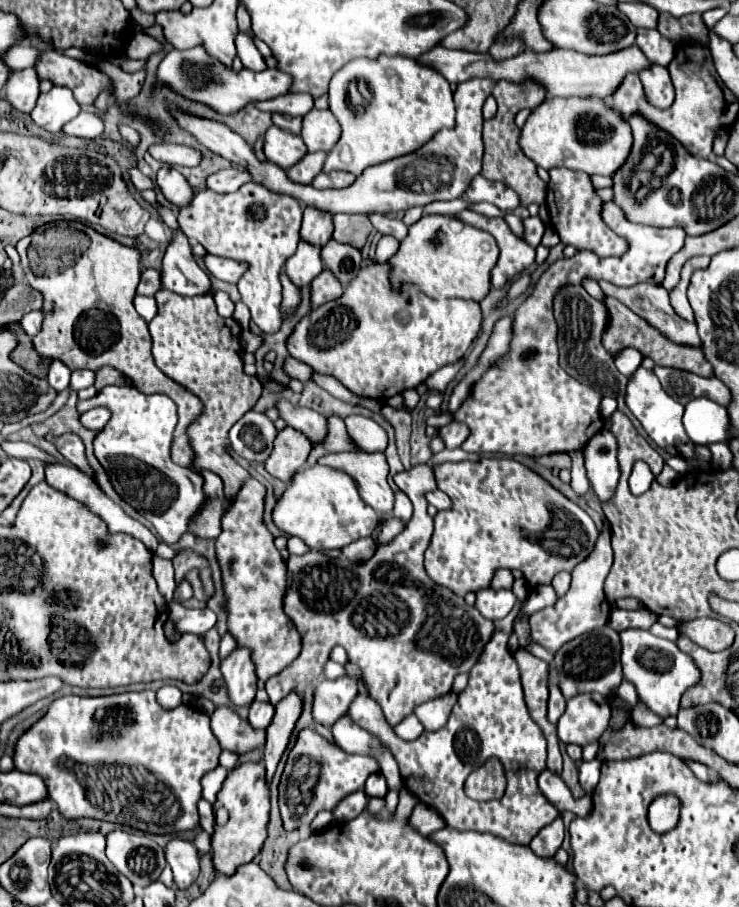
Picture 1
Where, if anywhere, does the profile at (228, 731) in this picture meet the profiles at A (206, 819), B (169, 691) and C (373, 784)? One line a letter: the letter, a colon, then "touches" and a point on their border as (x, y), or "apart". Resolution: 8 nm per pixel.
A: apart
B: apart
C: apart

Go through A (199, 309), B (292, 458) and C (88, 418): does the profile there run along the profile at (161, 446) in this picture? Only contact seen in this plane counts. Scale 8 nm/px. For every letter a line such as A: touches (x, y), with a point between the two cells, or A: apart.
A: touches (194, 471)
B: apart
C: touches (104, 408)

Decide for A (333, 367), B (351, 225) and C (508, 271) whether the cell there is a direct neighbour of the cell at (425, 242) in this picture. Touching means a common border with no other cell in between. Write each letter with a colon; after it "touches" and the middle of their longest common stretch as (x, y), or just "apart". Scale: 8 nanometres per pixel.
A: touches (422, 291)
B: apart
C: touches (496, 246)

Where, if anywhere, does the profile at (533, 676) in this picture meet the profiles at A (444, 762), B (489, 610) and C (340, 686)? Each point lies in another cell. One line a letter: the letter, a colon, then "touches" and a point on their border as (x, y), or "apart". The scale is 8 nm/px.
A: touches (528, 711)
B: apart
C: apart

